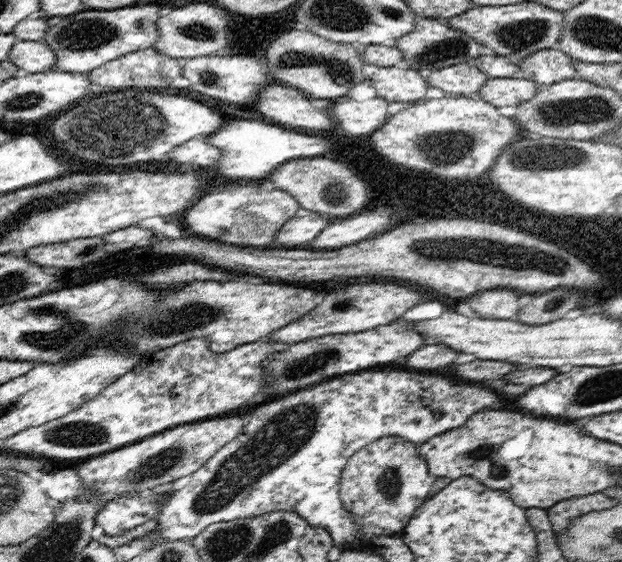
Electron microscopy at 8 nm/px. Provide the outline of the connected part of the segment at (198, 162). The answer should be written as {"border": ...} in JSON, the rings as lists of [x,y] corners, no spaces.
{"border":[[[192,139],[177,146],[170,159],[177,163],[189,163],[196,168],[215,165],[221,156],[222,151],[208,140]]]}

